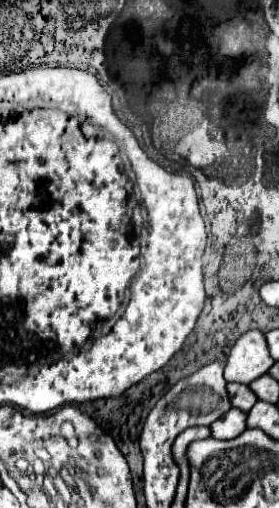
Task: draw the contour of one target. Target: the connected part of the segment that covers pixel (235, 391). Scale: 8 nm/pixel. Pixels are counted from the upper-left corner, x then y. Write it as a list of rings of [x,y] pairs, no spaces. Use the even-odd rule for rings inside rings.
[[[227,384],[227,392],[231,398],[231,406],[239,408],[241,412],[249,412],[253,408],[253,404],[257,402],[253,392],[245,384]]]

